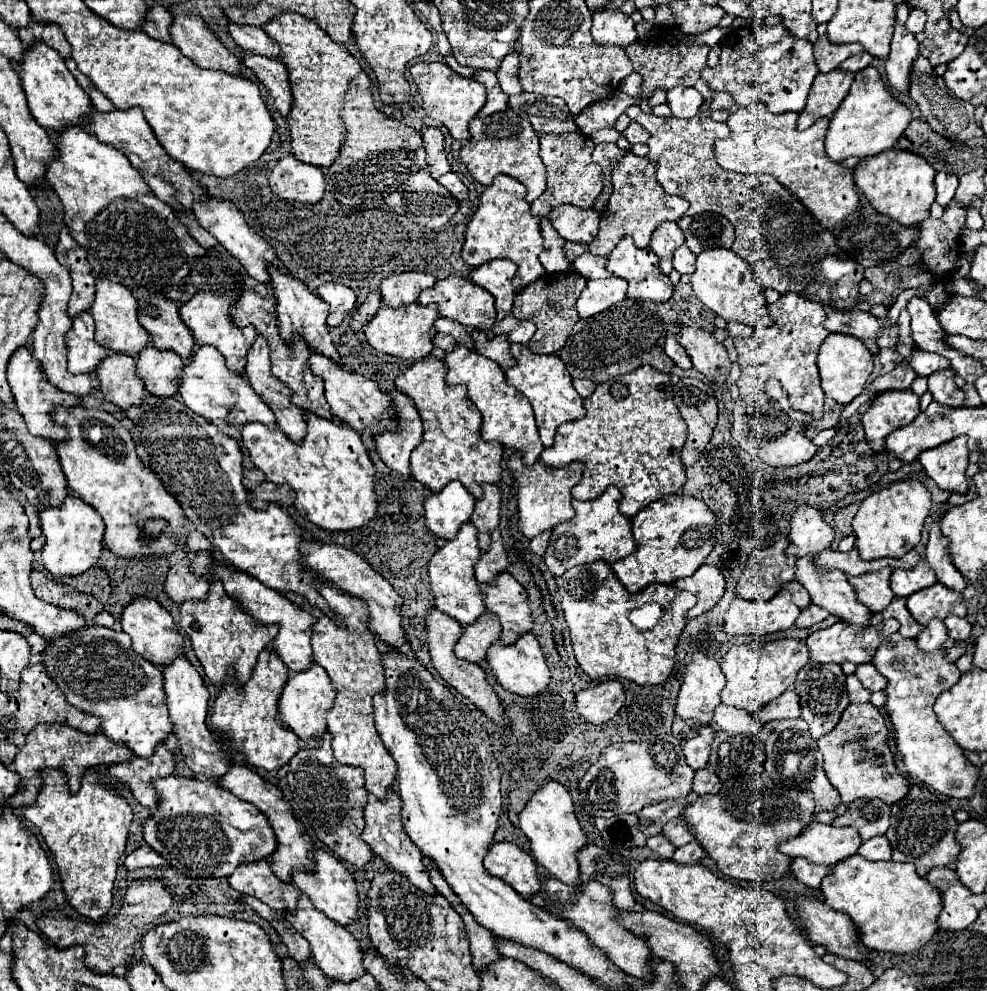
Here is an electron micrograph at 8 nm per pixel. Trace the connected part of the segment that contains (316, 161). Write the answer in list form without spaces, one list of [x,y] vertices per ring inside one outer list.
[[[280,14],[266,24],[264,32],[280,44],[282,62],[288,66],[290,86],[294,88],[294,108],[288,116],[292,154],[300,162],[328,168],[344,146],[346,128],[340,112],[344,108],[344,96],[350,82],[362,72],[362,68],[344,46],[338,46],[318,24],[302,14]]]

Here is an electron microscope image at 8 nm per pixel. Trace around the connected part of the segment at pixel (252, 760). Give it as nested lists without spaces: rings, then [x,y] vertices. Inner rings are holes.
[[[262,650],[252,672],[252,678],[244,688],[236,688],[234,682],[226,682],[220,696],[216,698],[210,722],[216,734],[228,738],[238,752],[242,752],[248,764],[262,770],[278,770],[290,762],[290,758],[300,750],[300,738],[292,728],[278,720],[278,698],[282,694],[284,680],[288,678],[288,668],[278,660],[272,650]]]

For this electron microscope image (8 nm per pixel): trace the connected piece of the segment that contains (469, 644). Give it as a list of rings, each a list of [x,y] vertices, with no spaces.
[[[484,612],[472,624],[462,628],[462,636],[456,642],[454,652],[462,660],[480,664],[484,662],[486,648],[494,644],[498,638],[500,638],[498,616],[494,616],[492,612]]]

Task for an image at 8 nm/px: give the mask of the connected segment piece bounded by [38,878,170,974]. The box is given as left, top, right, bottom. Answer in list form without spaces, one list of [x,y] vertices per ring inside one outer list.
[[[142,878],[132,880],[126,896],[122,898],[122,908],[116,916],[104,922],[86,922],[78,918],[68,918],[62,914],[48,914],[38,920],[40,930],[56,948],[70,948],[70,946],[84,946],[86,956],[84,964],[100,974],[110,974],[116,966],[126,966],[134,956],[134,944],[154,926],[154,922],[170,910],[170,890],[156,878]]]

